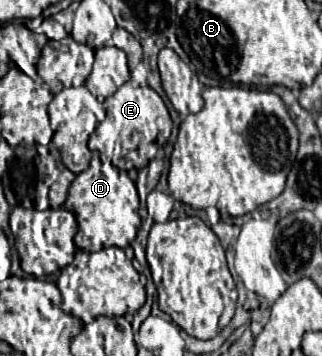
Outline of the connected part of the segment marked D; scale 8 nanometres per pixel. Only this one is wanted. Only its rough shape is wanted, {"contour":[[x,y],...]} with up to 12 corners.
{"contour":[[94,152],[64,208],[77,249],[124,248],[140,228],[136,184]]}

